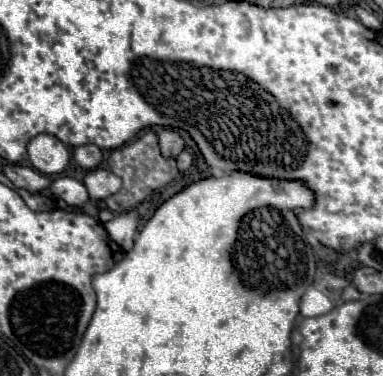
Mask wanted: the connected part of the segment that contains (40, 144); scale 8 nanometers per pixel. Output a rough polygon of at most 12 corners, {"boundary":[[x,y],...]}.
{"boundary":[[39,134],[27,144],[35,170],[59,174],[69,150],[55,136]]}

